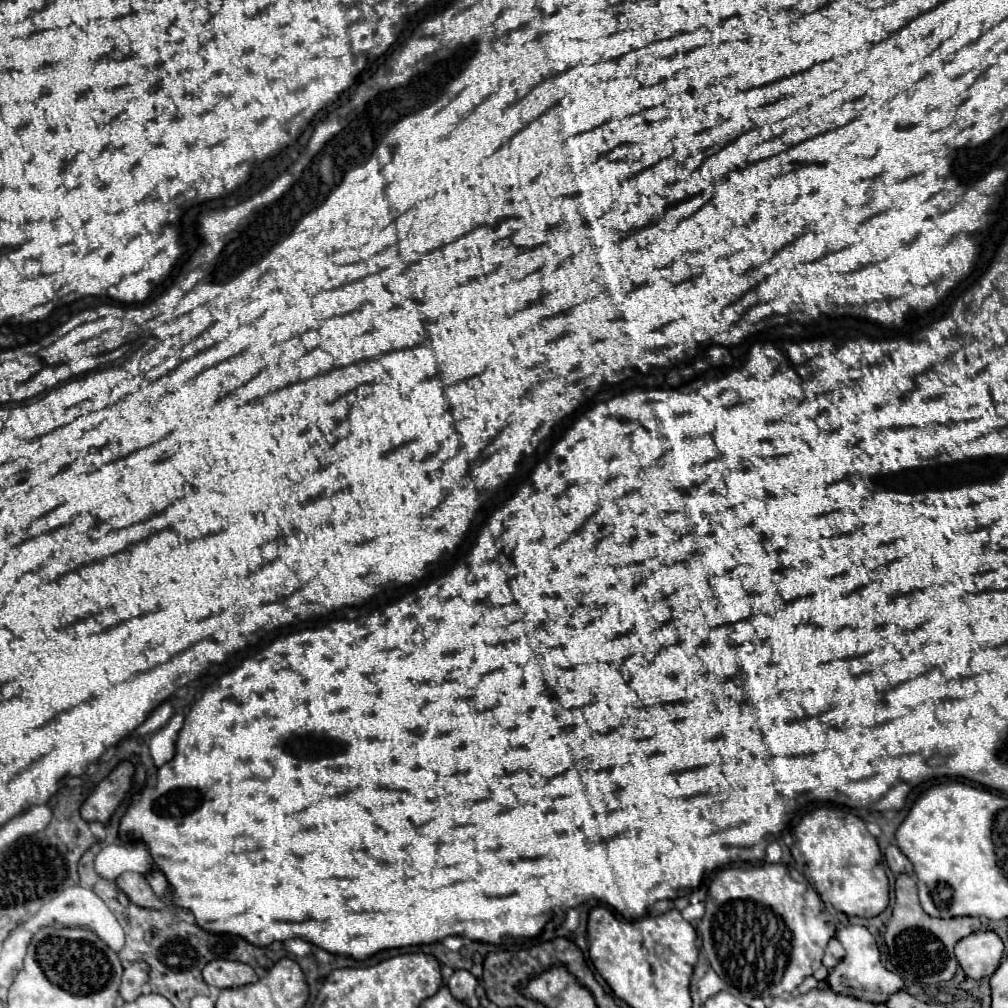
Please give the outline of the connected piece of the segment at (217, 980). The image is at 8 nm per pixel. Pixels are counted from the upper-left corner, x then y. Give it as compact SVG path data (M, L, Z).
M215 959L209 961L203 969L203 979L207 985L215 985L219 989L231 989L231 987L241 987L255 983L259 977L253 971L253 967L237 961L227 961L227 959Z

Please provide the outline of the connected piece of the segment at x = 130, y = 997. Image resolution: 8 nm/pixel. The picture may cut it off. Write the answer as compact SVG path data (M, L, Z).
M141 961L133 963L131 967L127 967L127 969L123 971L119 995L121 995L121 999L123 999L125 1003L135 1001L135 999L141 995L141 989L143 989L143 985L147 983L147 973L149 973L149 967L145 967L145 963L141 963Z

